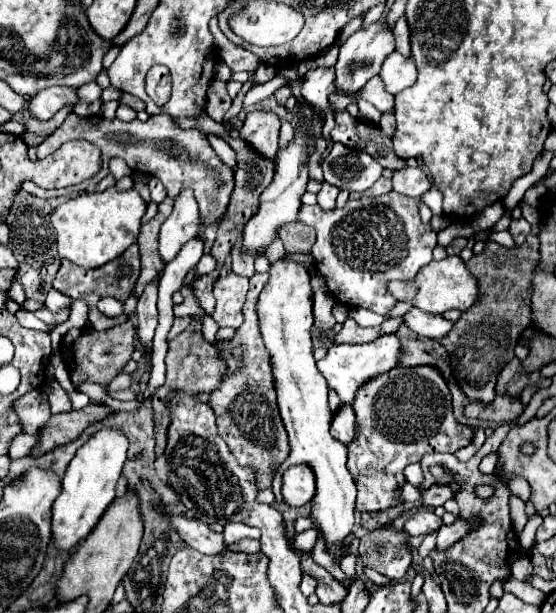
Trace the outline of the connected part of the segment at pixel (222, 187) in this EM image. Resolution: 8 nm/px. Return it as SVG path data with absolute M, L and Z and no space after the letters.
M74 112L64 120L64 128L58 128L54 134L50 134L44 142L37 147L37 157L44 159L48 155L54 153L60 146L71 140L90 140L96 148L100 148L102 152L102 172L94 174L90 180L84 180L76 186L68 186L68 188L62 188L62 190L42 190L38 188L34 182L25 181L22 184L22 190L32 194L32 196L38 196L38 198L54 198L54 196L64 196L64 194L72 194L72 192L94 192L96 184L108 174L108 162L110 158L118 156L122 160L126 160L126 164L136 172L140 174L150 174L150 176L156 176L164 188L166 188L166 194L170 198L176 198L178 192L182 188L192 188L194 190L194 198L200 206L200 216L202 216L202 222L208 224L208 222L220 222L224 212L226 212L226 206L228 206L228 200L230 200L230 194L232 194L232 188L234 188L234 172L220 162L220 158L216 156L216 152L212 150L210 142L208 142L208 136L196 128L180 128L172 116L168 114L160 114L160 116L150 116L146 122L140 122L140 120L132 120L132 122L120 122L118 118L114 120L106 120L102 116L86 116L86 118L80 118L76 116Z

